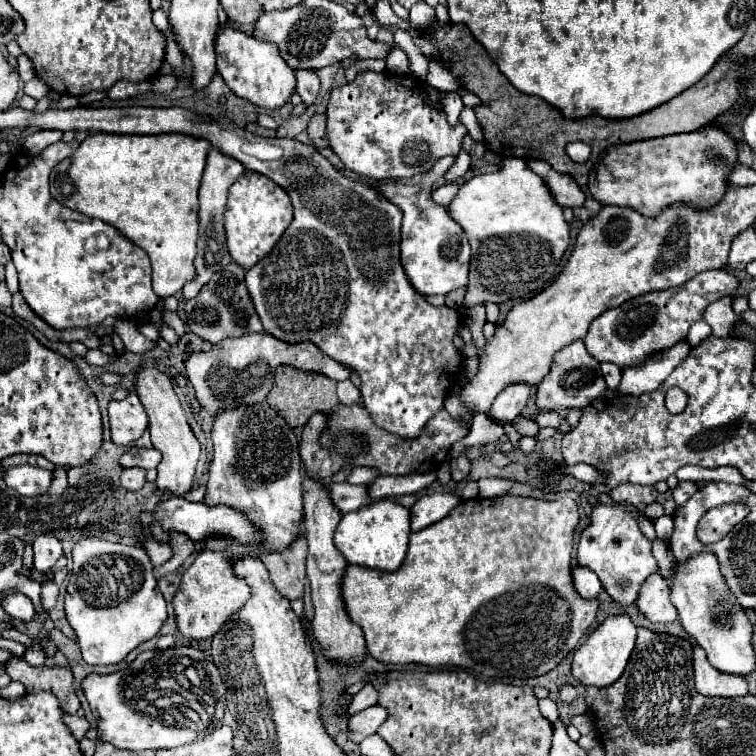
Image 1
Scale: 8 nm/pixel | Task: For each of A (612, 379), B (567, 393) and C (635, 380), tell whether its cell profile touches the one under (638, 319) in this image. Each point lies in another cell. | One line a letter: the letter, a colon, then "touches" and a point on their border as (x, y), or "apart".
A: touches (612, 363)
B: touches (590, 353)
C: touches (653, 353)

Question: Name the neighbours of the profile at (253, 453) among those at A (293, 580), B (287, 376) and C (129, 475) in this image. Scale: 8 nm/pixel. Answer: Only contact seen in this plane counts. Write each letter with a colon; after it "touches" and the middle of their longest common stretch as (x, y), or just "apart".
A: touches (279, 551)
B: touches (278, 414)
C: apart

